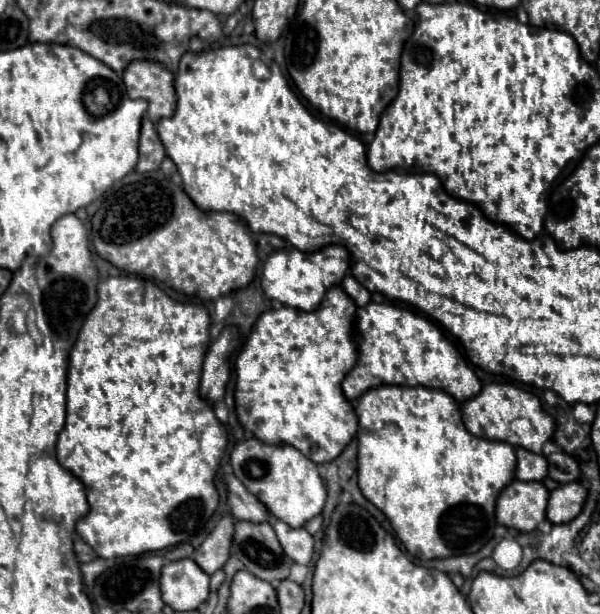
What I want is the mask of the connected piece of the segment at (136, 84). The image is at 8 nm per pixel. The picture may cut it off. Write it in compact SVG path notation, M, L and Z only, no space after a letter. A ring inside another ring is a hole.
M133 61L123 73L127 95L149 101L151 107L147 109L147 115L155 125L159 119L171 117L175 111L177 97L173 79L175 75L171 71L151 61Z

